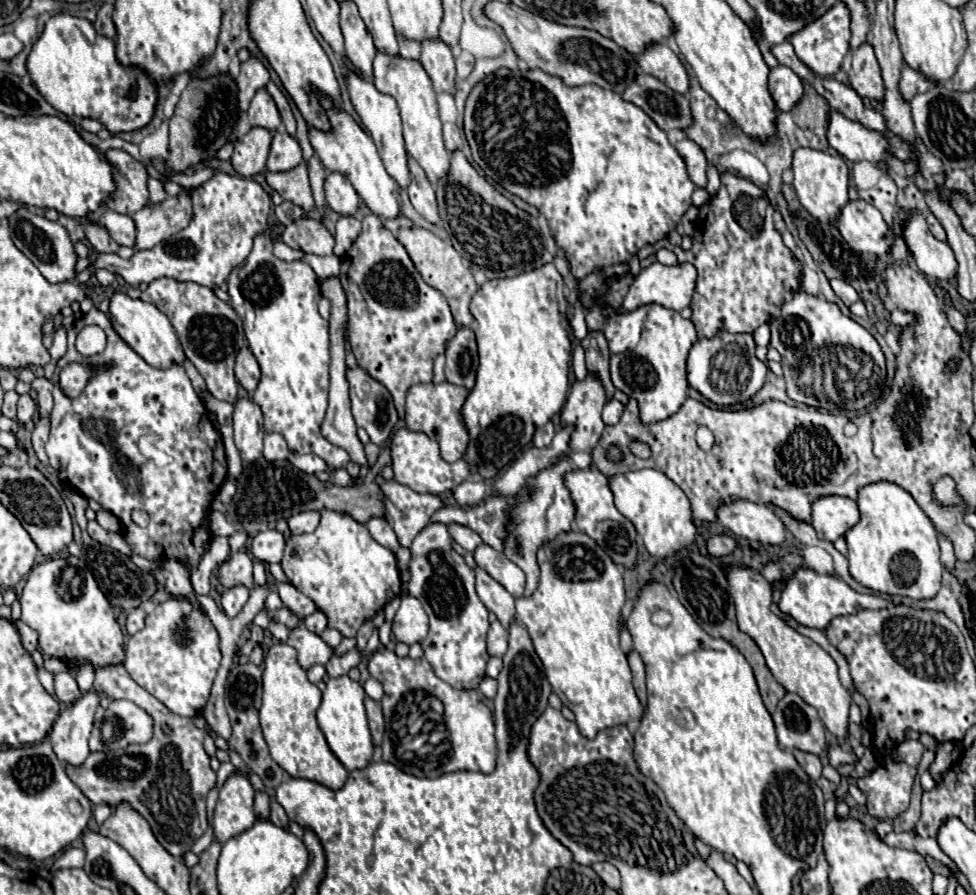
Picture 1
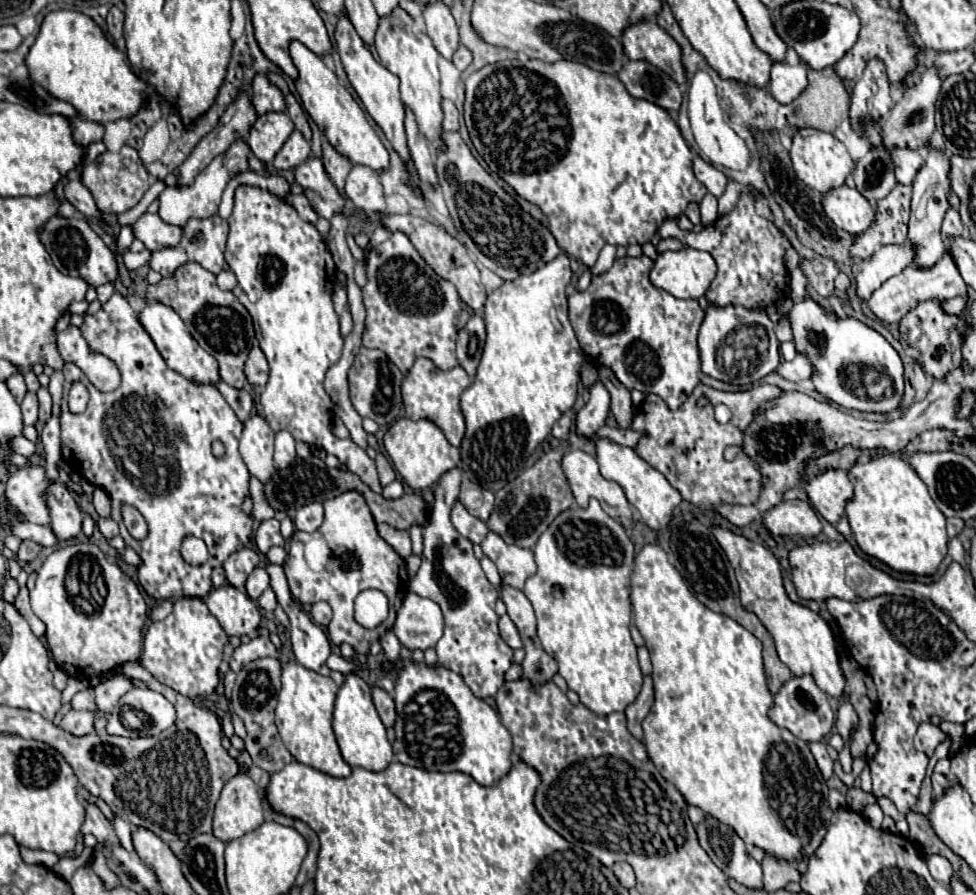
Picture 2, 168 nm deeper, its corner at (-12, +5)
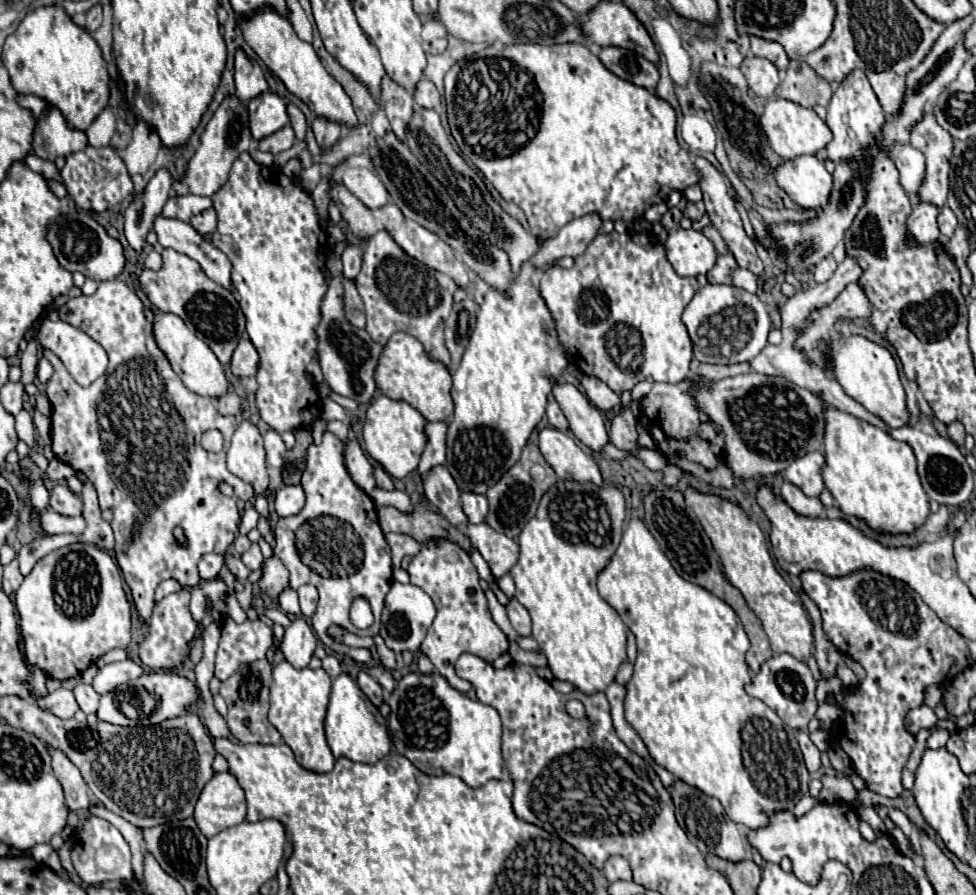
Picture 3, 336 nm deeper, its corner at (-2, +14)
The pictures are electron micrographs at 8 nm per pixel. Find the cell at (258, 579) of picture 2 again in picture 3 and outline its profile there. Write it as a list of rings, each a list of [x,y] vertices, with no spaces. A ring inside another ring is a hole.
[[[252,543],[252,547],[242,555],[242,563],[250,569],[250,571],[256,571],[260,565],[262,565],[262,553],[260,553],[260,547],[258,543]]]

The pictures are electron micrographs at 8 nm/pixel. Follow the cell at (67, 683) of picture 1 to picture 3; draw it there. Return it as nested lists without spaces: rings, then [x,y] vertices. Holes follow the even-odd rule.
[[[80,681],[72,691],[74,691],[74,697],[76,697],[76,701],[78,701],[80,709],[82,709],[86,715],[96,713],[100,695],[98,695],[90,685],[86,685],[86,683],[82,683],[82,681]]]

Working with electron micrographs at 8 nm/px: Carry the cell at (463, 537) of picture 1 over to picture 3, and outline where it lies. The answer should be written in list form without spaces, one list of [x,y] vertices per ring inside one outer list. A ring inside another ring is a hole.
[[[434,467],[424,479],[424,493],[428,501],[454,525],[468,525],[466,513],[462,513],[460,491],[454,477],[446,467]]]

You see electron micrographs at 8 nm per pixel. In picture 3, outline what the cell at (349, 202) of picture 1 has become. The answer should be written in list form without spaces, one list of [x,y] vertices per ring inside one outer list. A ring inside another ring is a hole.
[[[346,167],[342,183],[346,189],[356,195],[368,209],[378,209],[388,203],[388,191],[378,181],[378,175],[364,167]]]

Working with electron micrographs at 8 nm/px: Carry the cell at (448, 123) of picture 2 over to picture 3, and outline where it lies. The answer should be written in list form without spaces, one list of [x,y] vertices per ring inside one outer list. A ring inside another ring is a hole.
[[[422,79],[422,81],[418,83],[418,87],[416,87],[414,99],[418,101],[420,107],[424,107],[424,109],[434,109],[434,107],[440,103],[440,93],[438,93],[438,89],[434,87],[432,81]]]

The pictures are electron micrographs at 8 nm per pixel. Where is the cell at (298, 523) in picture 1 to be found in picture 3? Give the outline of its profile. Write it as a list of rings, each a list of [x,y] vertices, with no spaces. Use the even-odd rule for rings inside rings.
[[[282,487],[276,495],[276,513],[280,517],[292,517],[306,505],[306,495],[302,487]]]

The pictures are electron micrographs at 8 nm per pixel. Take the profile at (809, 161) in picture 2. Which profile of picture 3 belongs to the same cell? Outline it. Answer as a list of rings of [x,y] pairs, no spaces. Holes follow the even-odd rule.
[[[774,99],[766,105],[762,115],[762,127],[768,135],[772,149],[786,161],[800,155],[816,155],[818,151],[826,149],[826,145],[832,141],[828,125],[814,113],[814,109],[804,109],[786,99]]]

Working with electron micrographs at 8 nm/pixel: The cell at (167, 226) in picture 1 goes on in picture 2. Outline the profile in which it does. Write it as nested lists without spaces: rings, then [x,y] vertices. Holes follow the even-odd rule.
[[[240,138],[236,140],[224,154],[218,154],[196,178],[196,182],[188,188],[166,188],[162,194],[160,194],[160,218],[168,224],[174,224],[174,226],[184,226],[190,216],[194,218],[208,218],[208,216],[214,216],[218,214],[218,206],[220,206],[220,198],[222,198],[222,192],[228,184],[228,180],[232,178],[232,172],[234,176],[240,174],[240,172],[246,172],[248,170],[248,156],[250,156],[250,146]]]

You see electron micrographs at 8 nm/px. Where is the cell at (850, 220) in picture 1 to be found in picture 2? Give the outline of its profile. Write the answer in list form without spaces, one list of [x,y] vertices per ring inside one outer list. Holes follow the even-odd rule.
[[[838,186],[824,192],[822,210],[836,226],[844,228],[850,234],[864,232],[874,218],[872,204],[864,202],[864,198],[860,198],[860,192],[848,186]]]

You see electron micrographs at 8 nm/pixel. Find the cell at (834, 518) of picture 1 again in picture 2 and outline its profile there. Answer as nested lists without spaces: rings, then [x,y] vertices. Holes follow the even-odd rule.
[[[840,468],[824,470],[814,478],[804,482],[804,490],[814,506],[814,510],[824,516],[830,524],[836,524],[844,514],[844,502],[852,498],[852,484]]]

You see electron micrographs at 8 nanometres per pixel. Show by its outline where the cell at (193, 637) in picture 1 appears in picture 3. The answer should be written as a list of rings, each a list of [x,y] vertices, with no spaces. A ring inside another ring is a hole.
[[[180,589],[178,593],[172,593],[156,603],[154,613],[148,621],[148,633],[138,645],[140,661],[152,669],[152,671],[172,671],[184,665],[184,659],[190,655],[198,623],[192,619],[192,613],[188,609],[190,605],[190,589]]]

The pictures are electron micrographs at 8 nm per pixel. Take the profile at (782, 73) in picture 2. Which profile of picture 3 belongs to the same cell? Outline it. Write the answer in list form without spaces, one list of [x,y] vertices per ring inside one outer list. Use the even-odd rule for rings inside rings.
[[[746,57],[742,63],[742,73],[746,75],[750,89],[760,95],[760,97],[772,97],[778,81],[780,81],[780,71],[772,61],[766,61],[762,57]]]

